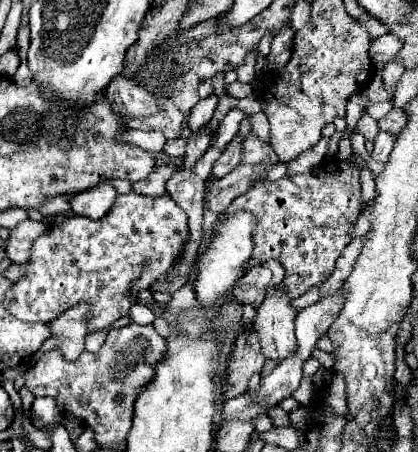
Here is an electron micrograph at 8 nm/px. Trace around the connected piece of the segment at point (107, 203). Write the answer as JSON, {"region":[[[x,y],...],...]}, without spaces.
{"region":[[[103,182],[81,194],[75,194],[71,198],[71,210],[79,216],[99,220],[109,212],[115,198],[117,198],[117,190],[111,186],[111,182]]]}

